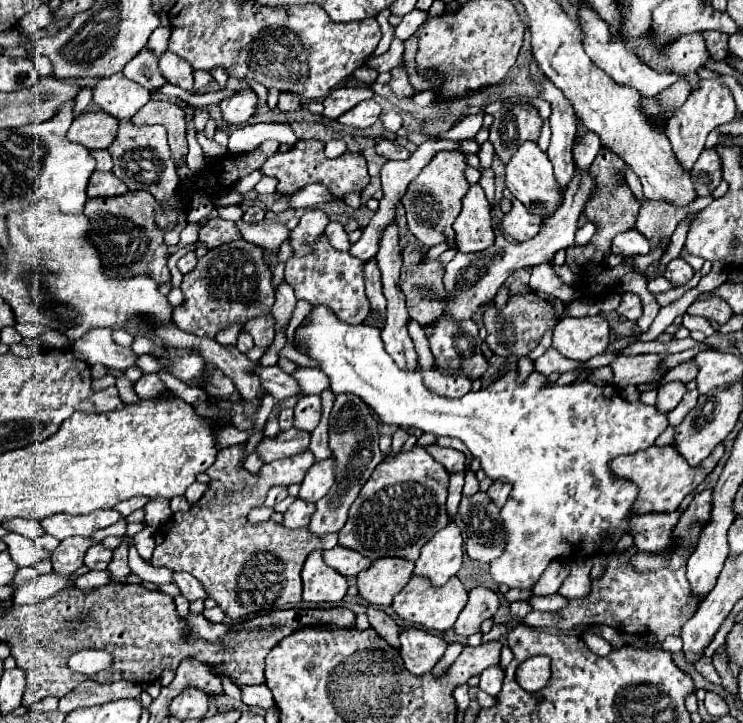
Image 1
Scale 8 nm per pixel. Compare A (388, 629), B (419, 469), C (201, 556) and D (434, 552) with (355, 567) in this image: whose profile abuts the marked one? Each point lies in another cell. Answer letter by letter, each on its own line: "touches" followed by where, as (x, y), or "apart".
A: apart
B: touches (356, 551)
C: touches (331, 547)
D: apart

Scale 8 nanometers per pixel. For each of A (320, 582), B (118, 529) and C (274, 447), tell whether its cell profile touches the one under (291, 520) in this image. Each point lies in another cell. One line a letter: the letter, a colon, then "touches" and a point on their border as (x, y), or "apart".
A: apart
B: apart
C: apart

